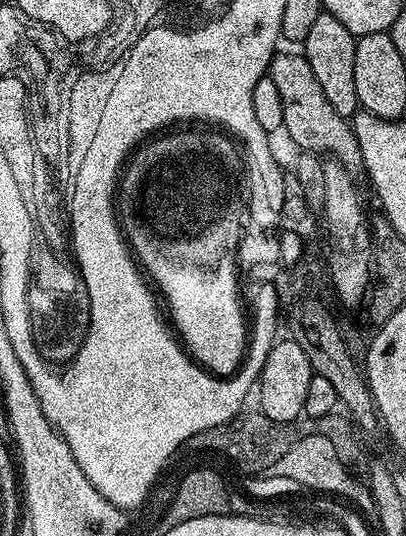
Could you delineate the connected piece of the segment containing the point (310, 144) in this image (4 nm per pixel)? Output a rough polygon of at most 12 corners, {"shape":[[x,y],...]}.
{"shape":[[278,50],[267,77],[302,152],[361,163],[352,126],[331,109],[304,54]]}

